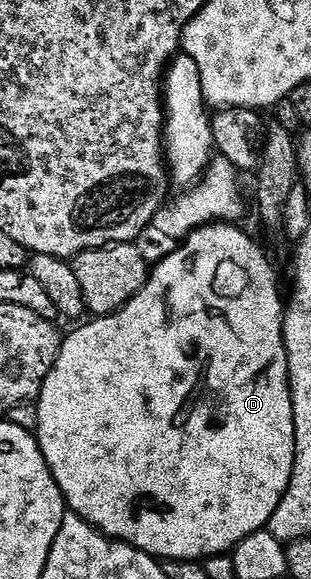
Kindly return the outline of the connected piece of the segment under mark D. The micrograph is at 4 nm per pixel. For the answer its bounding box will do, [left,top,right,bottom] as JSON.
[36,222,294,561]

